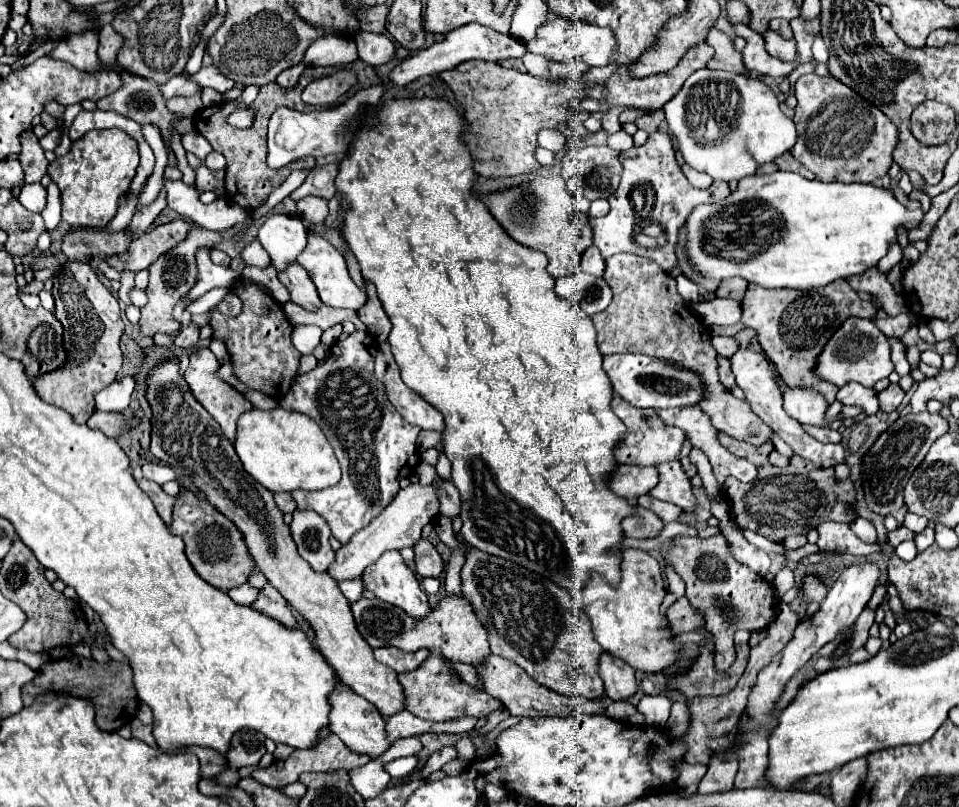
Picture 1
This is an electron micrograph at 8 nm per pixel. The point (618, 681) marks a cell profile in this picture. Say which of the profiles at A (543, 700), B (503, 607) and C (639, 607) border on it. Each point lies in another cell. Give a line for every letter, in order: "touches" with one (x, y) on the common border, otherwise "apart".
A: apart
B: touches (599, 675)
C: touches (620, 658)

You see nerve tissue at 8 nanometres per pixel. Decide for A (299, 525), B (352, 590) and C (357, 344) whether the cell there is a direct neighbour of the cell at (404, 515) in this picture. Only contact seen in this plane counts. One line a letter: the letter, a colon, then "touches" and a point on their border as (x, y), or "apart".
A: touches (332, 561)
B: touches (348, 580)
C: touches (373, 519)

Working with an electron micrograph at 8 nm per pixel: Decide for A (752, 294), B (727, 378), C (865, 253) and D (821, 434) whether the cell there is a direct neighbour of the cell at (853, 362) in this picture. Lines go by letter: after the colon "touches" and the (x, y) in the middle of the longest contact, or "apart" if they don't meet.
A: touches (823, 347)
B: apart
C: apart
D: apart

